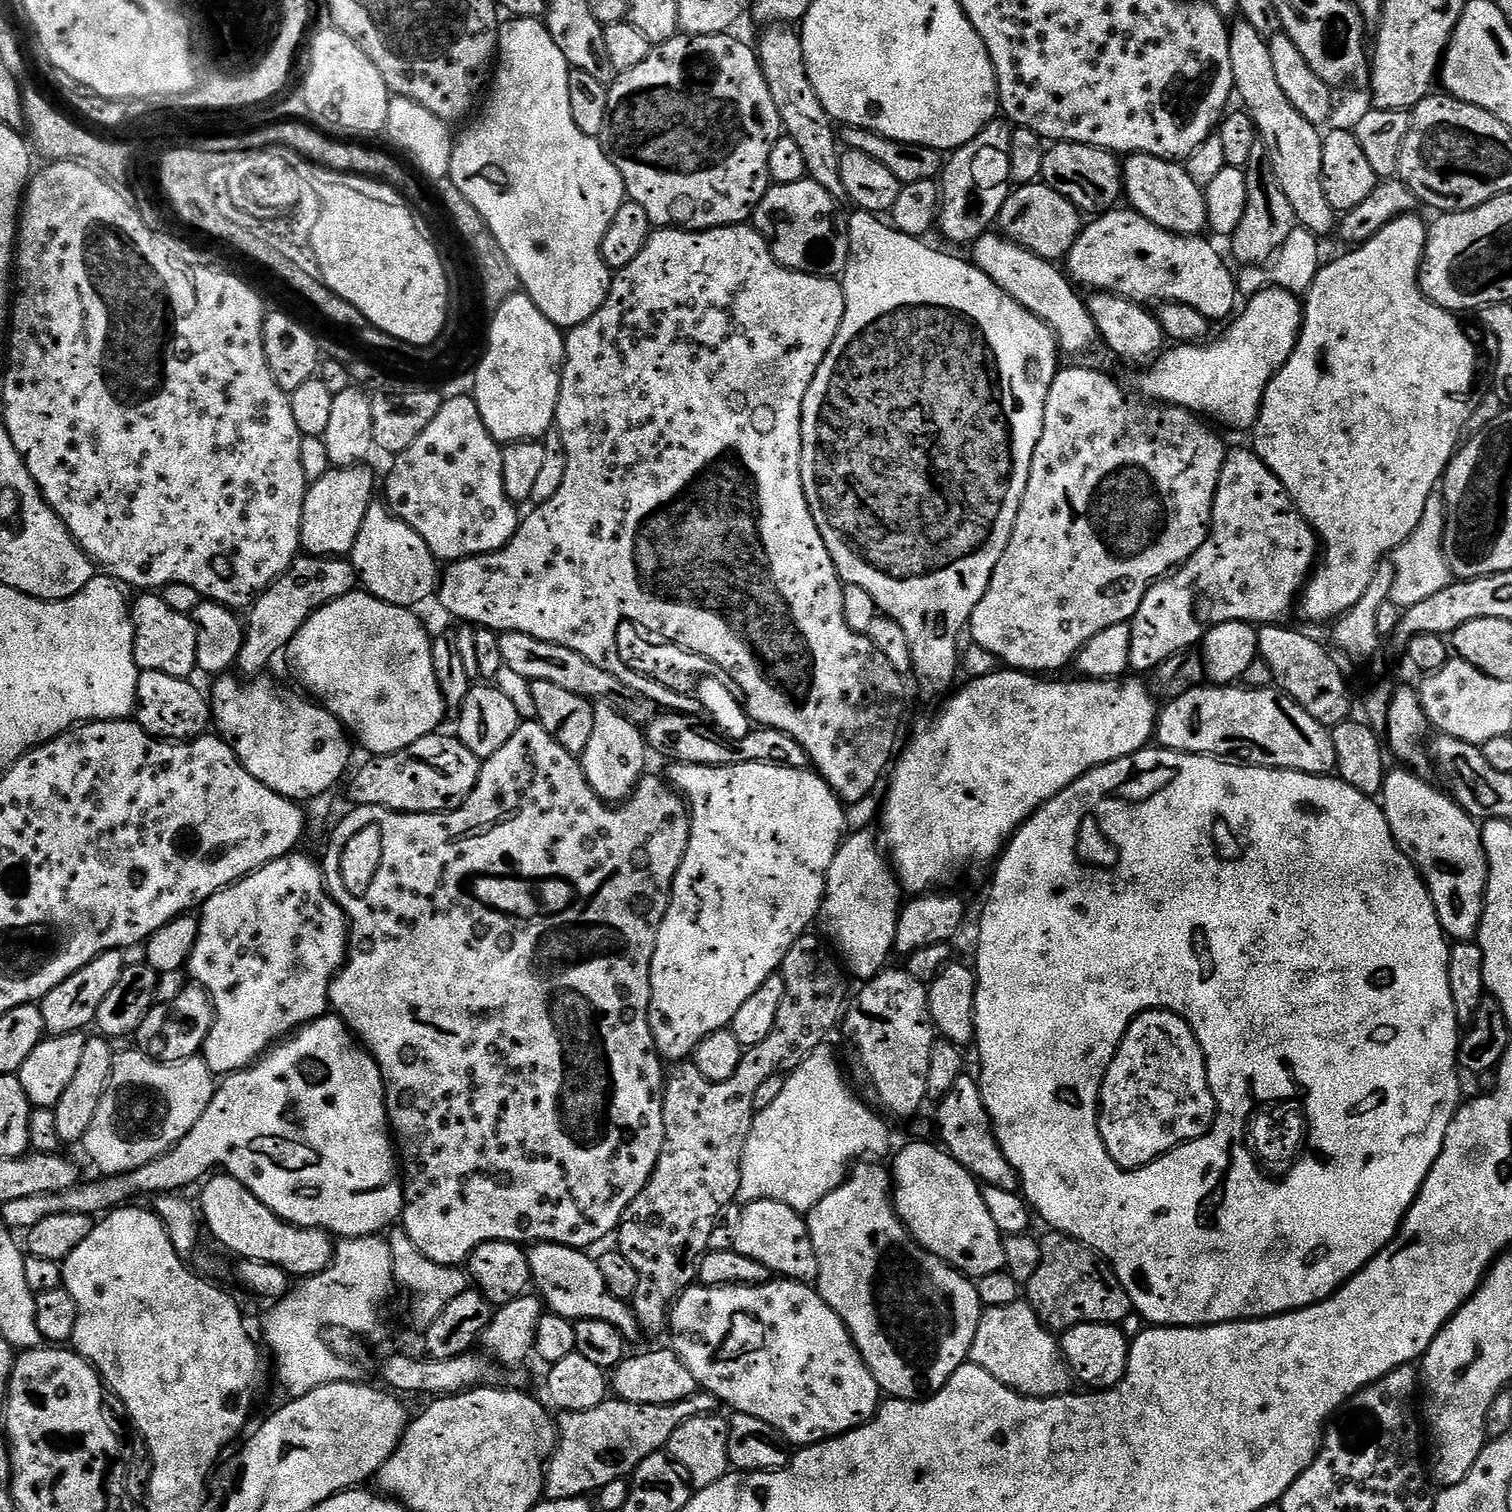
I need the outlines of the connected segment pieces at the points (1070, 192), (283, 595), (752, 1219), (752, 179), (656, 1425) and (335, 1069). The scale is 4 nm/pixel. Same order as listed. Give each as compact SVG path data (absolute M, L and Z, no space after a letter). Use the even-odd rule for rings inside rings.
M1053 143L1044 154L1042 180L1058 190L1062 198L1074 202L1084 214L1103 214L1115 209L1124 196L1124 169L1117 153L1089 144Z
M301 555L250 605L252 617L246 620L242 650L236 659L236 668L244 678L255 678L265 673L268 663L298 634L301 626L322 606L357 591L358 581L351 559L335 556Z
M773 1200L744 1204L741 1209L740 1217L734 1220L734 1251L746 1258L754 1258L754 1262L762 1262L762 1266L769 1268L777 1277L815 1285L818 1258L814 1254L814 1242L810 1242L807 1219L790 1206L782 1206L782 1202Z
M677 34L674 38L670 38L670 42L655 45L646 62L634 66L634 70L619 73L608 89L606 126L602 126L602 134L598 139L610 162L614 162L618 174L622 174L627 199L638 202L638 206L646 210L650 222L657 229L683 228L686 232L701 232L711 228L725 228L731 224L746 224L753 219L758 202L762 202L762 198L768 193L770 150L774 150L774 142L778 142L778 138L782 135L778 106L774 106L774 98L770 98L770 86L766 86L757 49L753 45L751 48L746 41L732 35L736 34L709 36Z
M697 1390L690 1398L673 1404L639 1404L609 1398L604 1403L594 1406L594 1410L563 1413L559 1417L561 1420L558 1420L556 1451L552 1453L546 1465L544 1496L550 1500L575 1500L587 1497L587 1492L610 1487L615 1480L623 1481L631 1477L635 1468L646 1458L650 1458L650 1454L665 1451L674 1430L678 1430L682 1422L690 1422L690 1418L699 1416L715 1416L721 1408L722 1405L716 1397L706 1391Z
M325 1014L316 1020L311 1020L304 1027L296 1029L291 1036L269 1048L251 1068L244 1068L240 1072L233 1072L231 1076L223 1077L222 1083L212 1096L210 1106L206 1106L202 1118L198 1118L198 1122L194 1122L194 1126L188 1131L186 1138L179 1140L170 1151L163 1152L158 1158L154 1158L154 1162L146 1162L146 1166L138 1166L138 1170L127 1172L121 1176L104 1176L96 1178L100 1180L90 1181L89 1184L81 1182L70 1190L62 1190L58 1194L34 1194L31 1198L14 1198L14 1202L6 1202L2 1206L2 1219L10 1229L27 1230L38 1226L38 1222L42 1222L54 1214L86 1214L96 1218L109 1210L115 1210L135 1201L132 1200L135 1196L155 1198L161 1194L179 1193L183 1189L193 1187L196 1184L195 1180L201 1179L200 1181L203 1181L213 1170L223 1170L238 1182L242 1182L242 1186L246 1186L255 1194L273 1214L285 1220L287 1224L292 1224L295 1228L320 1228L321 1231L336 1238L374 1236L391 1229L401 1219L404 1211L404 1185L401 1173L398 1171L398 1156L394 1151L394 1140L390 1135L388 1123L388 1111L384 1105L384 1079L374 1057L361 1047L357 1037L349 1032L347 1024L339 1016Z

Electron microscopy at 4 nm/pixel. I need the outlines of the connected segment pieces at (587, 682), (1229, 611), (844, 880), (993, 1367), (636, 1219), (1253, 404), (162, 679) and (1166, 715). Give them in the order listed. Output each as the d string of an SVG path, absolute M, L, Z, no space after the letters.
M521 632L499 633L500 645L502 646L502 658L504 667L522 674L522 678L538 682L554 682L554 686L562 686L562 690L570 690L570 694L578 694L582 698L608 704L614 710L618 710L631 724L637 726L647 725L653 716L657 715L657 705L645 696L639 696L632 692L614 674L602 670L602 666L594 666L582 654L570 650L566 646L551 644L549 640L539 640L530 634Z
M1251 447L1236 448L1227 453L1222 466L1222 474L1218 478L1218 490L1214 494L1214 506L1212 507L1212 527L1208 530L1206 542L1202 542L1202 546L1195 554L1185 563L1180 565L1171 573L1170 578L1161 578L1149 588L1148 593L1142 598L1142 602L1138 606L1138 610L1133 614L1130 621L1132 633L1130 634L1130 662L1129 669L1136 674L1144 674L1140 672L1155 673L1161 664L1165 664L1170 657L1176 656L1180 652L1187 652L1195 649L1203 641L1204 635L1209 632L1217 624L1225 624L1226 622L1242 622L1253 626L1263 626L1265 624L1274 624L1283 621L1283 616L1287 614L1291 608L1297 603L1298 597L1301 595L1302 589L1318 560L1318 537L1304 519L1304 516L1296 508L1296 504L1288 497L1288 492L1282 486L1282 482L1278 482L1278 478L1273 472L1257 458L1256 453Z
M868 832L845 835L836 849L834 862L828 867L824 901L820 904L818 917L819 931L838 953L847 975L857 976L860 982L872 980L879 972L885 971L888 955L893 955L896 947L896 923L902 907L902 889L896 873L892 871L877 837L873 836Z
M1027 1302L981 1311L970 1360L1021 1396L1043 1398L1062 1396L1069 1391L1070 1373L1060 1352L1059 1339L1044 1327Z
M812 935L798 937L794 946L786 950L786 958L780 963L778 974L784 979L784 993L778 1005L778 1018L774 1018L774 1030L770 1030L770 1034L766 1034L758 1046L745 1051L742 1062L738 1062L738 1070L734 1070L726 1082L710 1082L702 1078L692 1062L676 1062L667 1069L662 1106L662 1151L646 1186L642 1186L642 1194L638 1194L638 1198L626 1206L618 1229L618 1251L638 1273L638 1290L634 1290L630 1303L641 1333L665 1331L673 1301L687 1288L693 1287L697 1279L698 1261L709 1251L710 1230L714 1230L723 1217L720 1215L724 1207L739 1197L742 1154L752 1129L752 1117L757 1111L754 1090L758 1090L766 1078L793 1072L815 1048L829 1039L827 1036L831 1034L832 1027L839 1025L845 1015L844 995L848 992L844 985L845 969L833 949L819 935Z
M1264 288L1245 304L1217 340L1176 344L1162 352L1141 374L1139 395L1174 408L1187 408L1228 428L1251 429L1266 386L1294 354L1304 309L1301 301L1284 288Z
M141 671L136 687L136 723L157 740L187 742L205 735L210 728L210 700L192 682L191 679L174 678L170 674Z
M1197 686L1167 701L1156 717L1154 740L1171 752L1235 758L1258 768L1285 768L1311 776L1335 773L1334 742L1329 729L1275 687Z

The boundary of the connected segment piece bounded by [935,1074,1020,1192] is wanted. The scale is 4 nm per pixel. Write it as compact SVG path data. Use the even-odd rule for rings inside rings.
M962 1074L935 1107L936 1128L940 1131L939 1143L944 1151L954 1157L969 1174L976 1177L981 1185L1017 1191L1020 1178L998 1146L996 1132L992 1129L992 1119L982 1102L979 1083L973 1077L971 1080L968 1074Z

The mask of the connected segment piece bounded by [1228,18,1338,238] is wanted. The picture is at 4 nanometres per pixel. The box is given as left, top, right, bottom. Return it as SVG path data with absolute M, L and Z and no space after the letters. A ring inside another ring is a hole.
M1242 18L1237 19L1228 29L1228 45L1230 46L1230 70L1234 70L1232 83L1235 95L1240 96L1243 111L1254 122L1259 143L1266 146L1270 154L1270 162L1274 166L1274 174L1278 177L1278 186L1282 186L1282 194L1290 202L1296 215L1299 227L1313 232L1318 238L1325 238L1337 231L1338 214L1326 202L1326 190L1322 186L1322 146L1324 136L1315 124L1306 122L1294 106L1290 106L1290 98L1282 91L1278 77L1274 71L1274 62L1270 59L1268 40L1250 26Z

